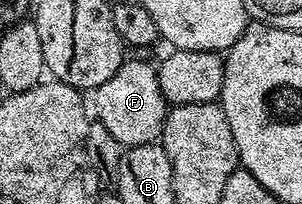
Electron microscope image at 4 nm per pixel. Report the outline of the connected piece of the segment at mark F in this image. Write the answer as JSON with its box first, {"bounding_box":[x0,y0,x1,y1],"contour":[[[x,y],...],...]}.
{"bounding_box":[91,61,167,148],"contour":[[[152,61],[147,63],[122,62],[120,68],[115,72],[115,76],[111,76],[111,80],[99,84],[96,90],[92,91],[91,106],[92,109],[93,106],[97,109],[96,121],[101,122],[103,128],[107,128],[107,132],[111,132],[111,136],[115,136],[115,140],[122,148],[156,143],[163,132],[167,103],[159,88],[157,71]]]}

